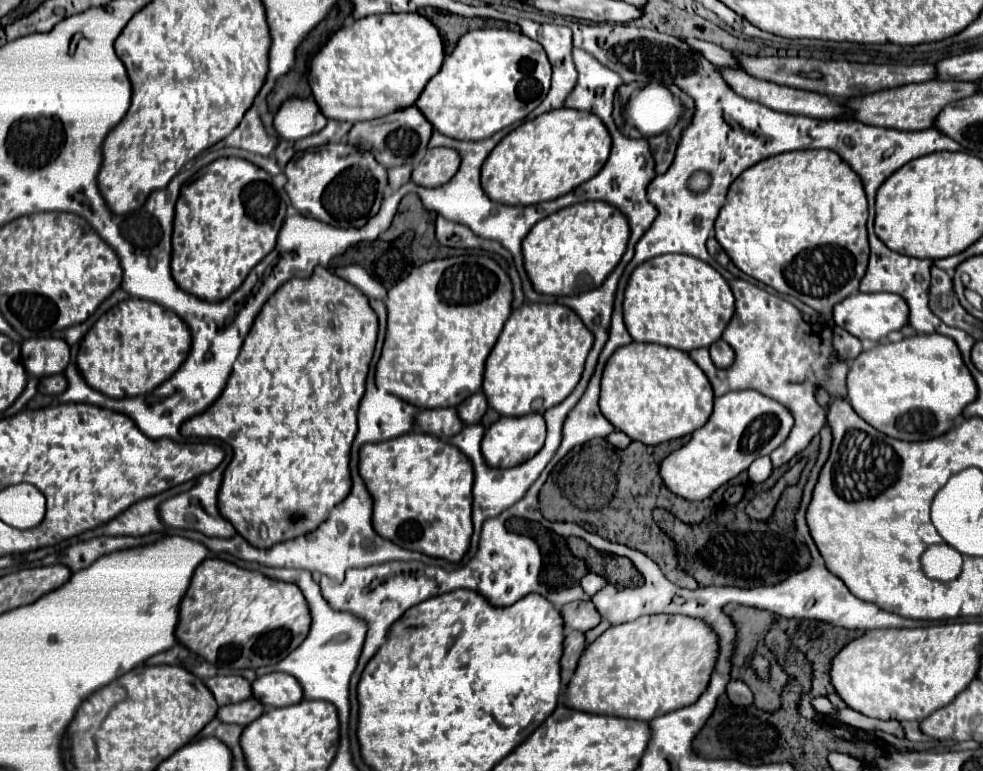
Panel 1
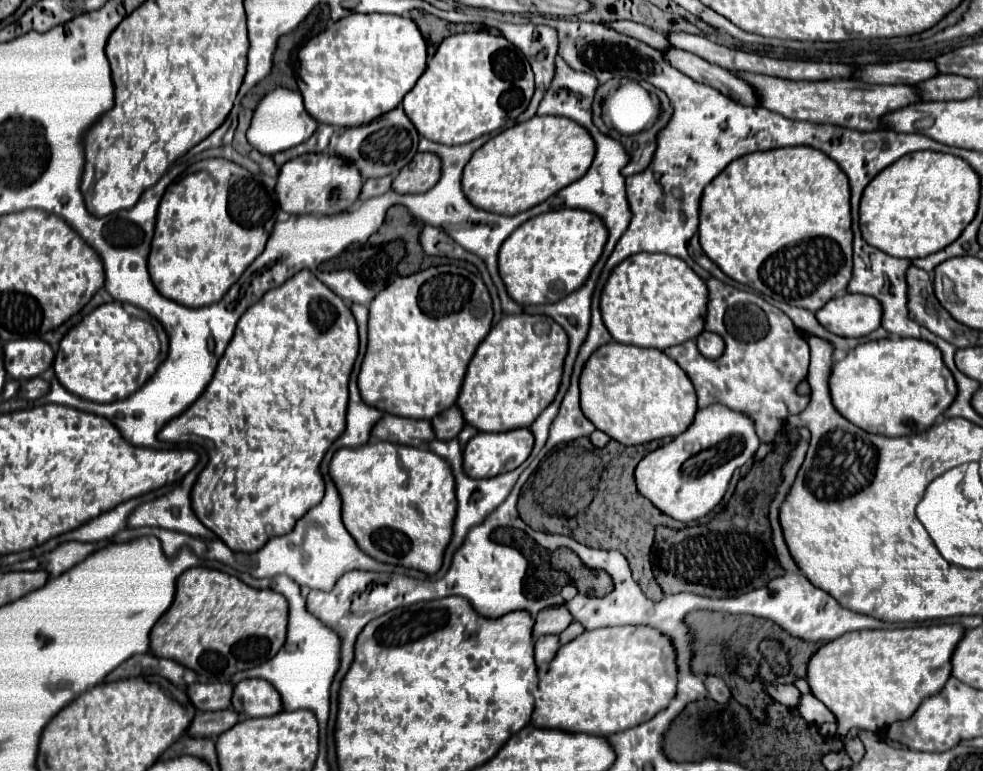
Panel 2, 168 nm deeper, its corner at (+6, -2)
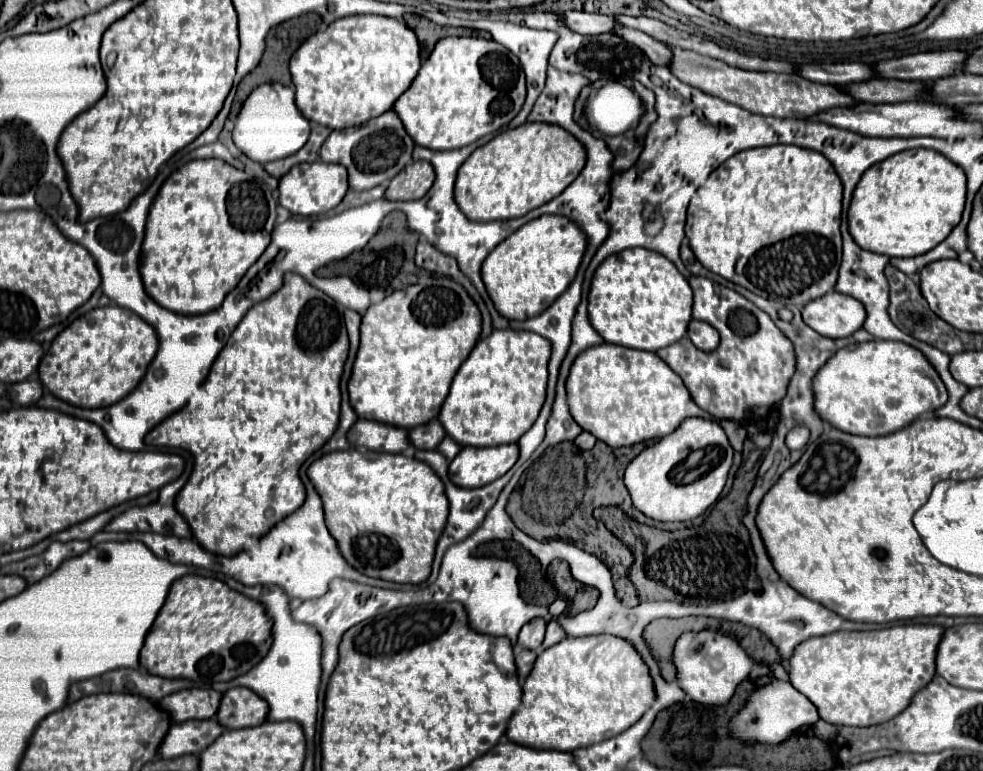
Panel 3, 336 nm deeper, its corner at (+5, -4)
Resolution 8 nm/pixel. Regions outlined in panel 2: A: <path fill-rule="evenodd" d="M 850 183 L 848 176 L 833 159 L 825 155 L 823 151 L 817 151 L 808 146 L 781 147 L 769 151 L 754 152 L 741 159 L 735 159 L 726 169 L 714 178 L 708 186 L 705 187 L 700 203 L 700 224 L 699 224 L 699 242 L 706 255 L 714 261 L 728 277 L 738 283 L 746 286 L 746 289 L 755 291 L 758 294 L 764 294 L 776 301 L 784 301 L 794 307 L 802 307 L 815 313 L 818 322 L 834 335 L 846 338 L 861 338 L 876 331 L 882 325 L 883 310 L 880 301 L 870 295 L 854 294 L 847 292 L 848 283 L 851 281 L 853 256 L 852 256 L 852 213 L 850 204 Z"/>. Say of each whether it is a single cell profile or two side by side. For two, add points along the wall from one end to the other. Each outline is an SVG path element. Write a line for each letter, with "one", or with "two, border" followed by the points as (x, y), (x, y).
A: two, border (846, 292), (833, 296), (815, 314)

